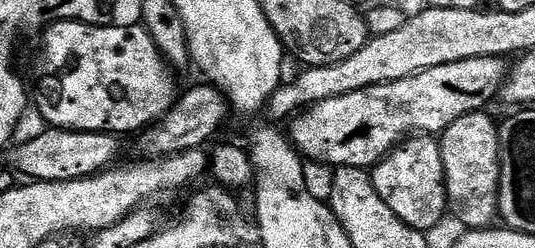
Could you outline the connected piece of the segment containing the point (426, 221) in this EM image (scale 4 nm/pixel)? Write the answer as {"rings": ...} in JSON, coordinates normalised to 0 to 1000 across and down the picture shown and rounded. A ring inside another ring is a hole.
{"rings":[[[772,544],[710,649],[693,698],[701,770],[770,923],[804,931],[832,875],[839,827],[839,782],[832,754],[832,661],[824,621],[824,577],[809,544]]]}

